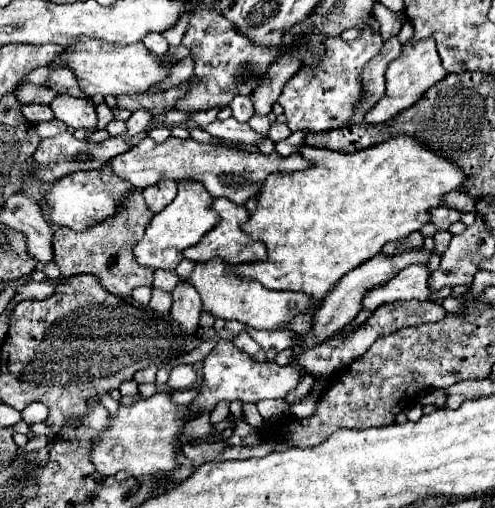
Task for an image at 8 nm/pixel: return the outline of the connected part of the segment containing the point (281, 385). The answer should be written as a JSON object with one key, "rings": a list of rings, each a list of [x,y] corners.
{"rings":[[[219,340],[217,346],[209,352],[209,356],[203,360],[203,384],[201,384],[201,394],[193,404],[189,404],[189,416],[199,416],[203,410],[213,410],[213,406],[221,400],[233,402],[259,402],[267,398],[287,398],[291,394],[305,372],[297,364],[287,364],[287,366],[277,366],[277,364],[259,364],[245,352],[241,352],[231,340]]]}

